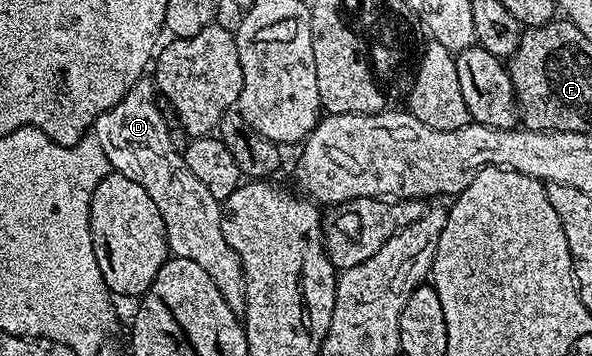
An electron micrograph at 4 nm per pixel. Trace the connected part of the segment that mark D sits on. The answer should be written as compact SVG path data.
M147 78L138 80L117 106L95 119L93 135L101 142L101 150L105 150L105 158L109 158L112 169L142 186L145 194L153 198L157 210L161 210L170 255L197 262L197 266L217 282L217 290L221 290L225 302L229 302L235 313L242 314L245 310L243 267L239 265L237 254L225 242L225 234L221 234L221 202L193 178L193 170L189 170L183 160L182 151L175 148L169 138L169 120L163 117L158 103L154 83Z

